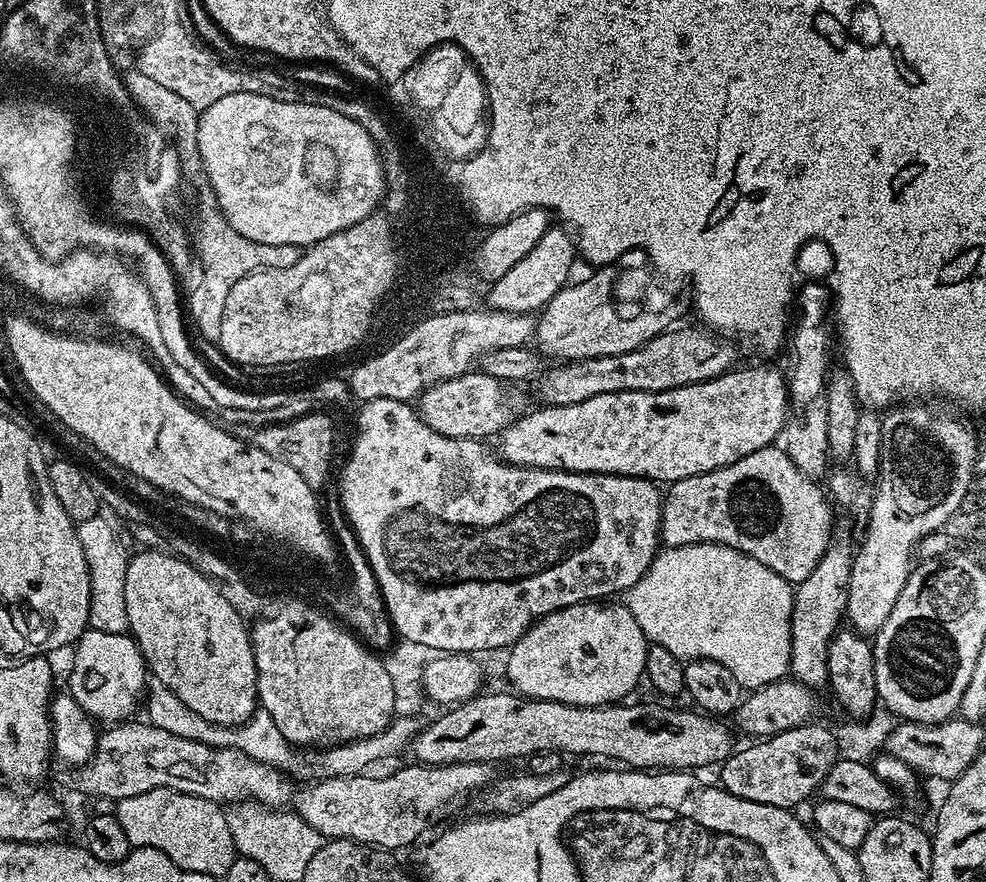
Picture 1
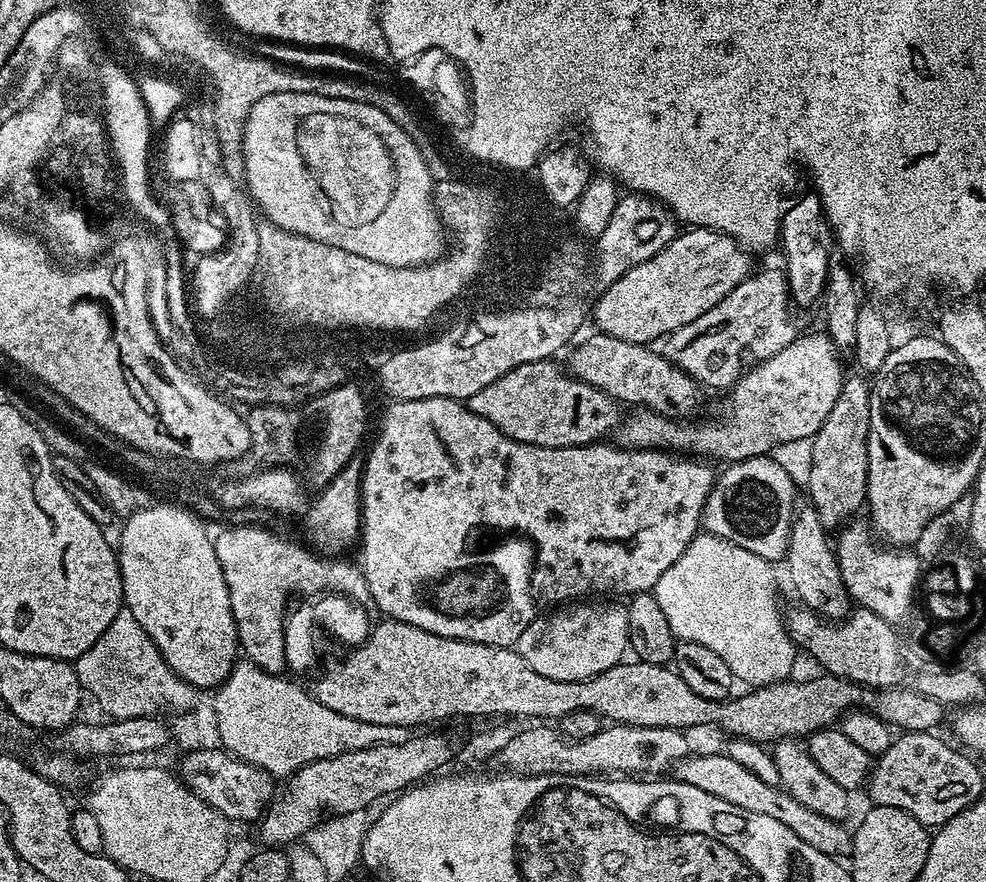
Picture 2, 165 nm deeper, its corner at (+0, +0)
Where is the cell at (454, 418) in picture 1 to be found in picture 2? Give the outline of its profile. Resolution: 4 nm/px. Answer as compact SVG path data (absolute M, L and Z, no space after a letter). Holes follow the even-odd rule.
M552 358L539 360L502 374L502 378L490 382L490 386L482 386L478 394L466 401L469 410L486 418L486 422L498 426L498 430L502 430L502 434L506 434L511 440L533 444L539 448L583 448L586 444L603 441L607 437L604 435L608 431L609 435L620 424L621 405L602 390L574 378L561 365L560 369L556 362Z

